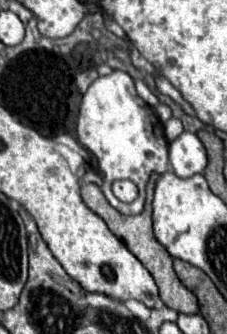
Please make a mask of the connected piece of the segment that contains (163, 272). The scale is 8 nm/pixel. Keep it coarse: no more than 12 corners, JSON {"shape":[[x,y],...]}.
{"shape":[[82,184],[82,200],[148,268],[168,308],[196,314],[172,258],[154,238],[152,206],[124,216],[100,186]]}

